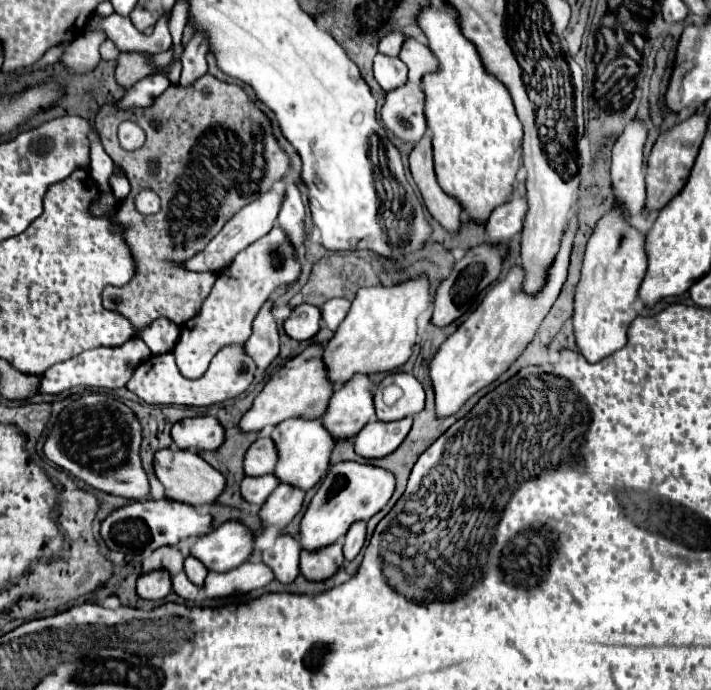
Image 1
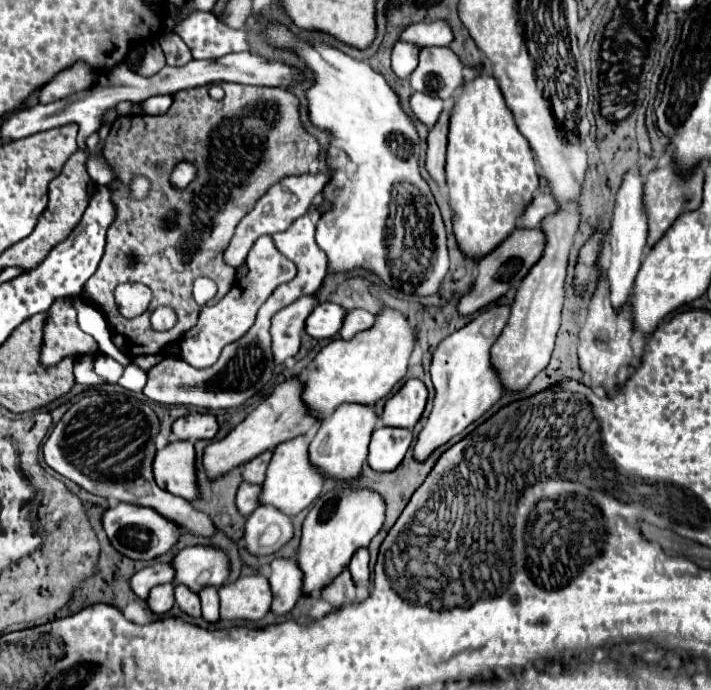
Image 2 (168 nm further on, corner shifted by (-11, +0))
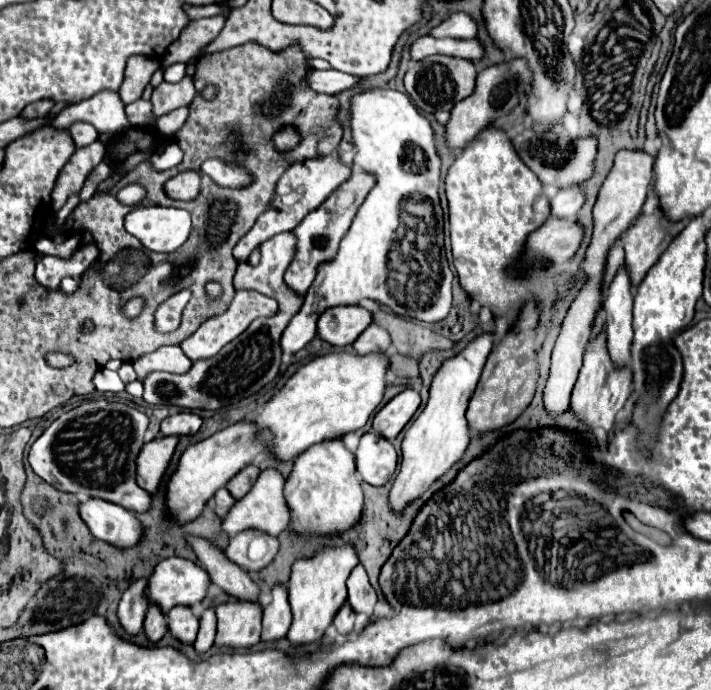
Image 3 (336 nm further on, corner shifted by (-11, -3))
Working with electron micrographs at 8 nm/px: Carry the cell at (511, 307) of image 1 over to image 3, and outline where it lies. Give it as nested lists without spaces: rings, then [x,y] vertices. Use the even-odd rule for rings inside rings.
[[[482,334],[474,342],[470,342],[458,356],[446,360],[430,386],[430,400],[418,420],[406,430],[402,440],[402,462],[400,472],[392,484],[388,506],[390,510],[400,516],[408,504],[420,498],[436,480],[440,480],[462,456],[468,448],[472,430],[464,418],[472,392],[478,384],[480,372],[486,364],[486,358],[492,350],[492,336]]]

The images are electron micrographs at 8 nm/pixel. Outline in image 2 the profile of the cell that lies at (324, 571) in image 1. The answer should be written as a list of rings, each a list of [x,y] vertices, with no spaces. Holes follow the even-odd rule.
[[[348,567],[340,575],[336,575],[336,579],[332,579],[330,585],[326,585],[320,591],[320,597],[334,607],[342,607],[344,603],[356,601],[356,585],[348,573]]]

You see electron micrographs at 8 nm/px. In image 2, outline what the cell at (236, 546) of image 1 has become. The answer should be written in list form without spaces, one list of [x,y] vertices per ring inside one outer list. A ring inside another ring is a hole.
[[[194,545],[174,557],[176,583],[188,585],[194,593],[202,587],[220,587],[230,575],[230,557],[216,545]]]

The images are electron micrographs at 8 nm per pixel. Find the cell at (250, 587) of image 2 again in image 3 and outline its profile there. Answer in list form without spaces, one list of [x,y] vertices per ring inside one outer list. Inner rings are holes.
[[[232,600],[228,604],[220,604],[216,608],[218,618],[218,632],[216,632],[216,646],[228,648],[252,648],[260,642],[260,622],[262,622],[262,608],[254,602],[240,602]]]

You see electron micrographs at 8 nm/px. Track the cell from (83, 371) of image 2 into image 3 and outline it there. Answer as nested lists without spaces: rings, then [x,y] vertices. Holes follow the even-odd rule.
[[[106,368],[100,370],[100,372],[96,372],[94,386],[96,386],[98,392],[112,392],[112,394],[124,392],[124,382],[120,380],[120,376],[116,372],[106,370]]]

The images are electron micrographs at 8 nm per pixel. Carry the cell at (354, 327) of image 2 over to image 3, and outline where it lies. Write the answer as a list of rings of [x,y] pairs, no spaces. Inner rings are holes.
[[[370,324],[362,334],[360,338],[354,342],[354,350],[358,354],[370,354],[370,352],[386,352],[390,348],[392,340],[390,340],[390,334],[376,326],[376,324]]]

